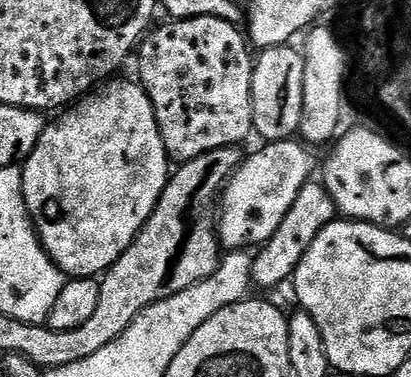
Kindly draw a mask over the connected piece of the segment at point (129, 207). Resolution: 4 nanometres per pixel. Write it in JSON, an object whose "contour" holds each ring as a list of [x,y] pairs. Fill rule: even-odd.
{"contour":[[[112,78],[103,85],[102,90],[93,91],[83,98],[75,101],[67,110],[61,111],[56,121],[49,123],[45,127],[44,133],[38,138],[34,150],[28,155],[28,159],[23,161],[24,177],[22,178],[22,190],[26,198],[28,213],[32,219],[32,224],[36,227],[38,238],[46,250],[46,254],[55,262],[60,271],[68,278],[96,278],[108,271],[109,266],[118,262],[122,254],[134,242],[134,238],[142,230],[142,226],[150,218],[162,190],[168,184],[170,175],[170,157],[164,148],[164,143],[158,130],[158,122],[154,114],[154,106],[150,98],[144,93],[144,85],[132,80],[120,80]]]}

